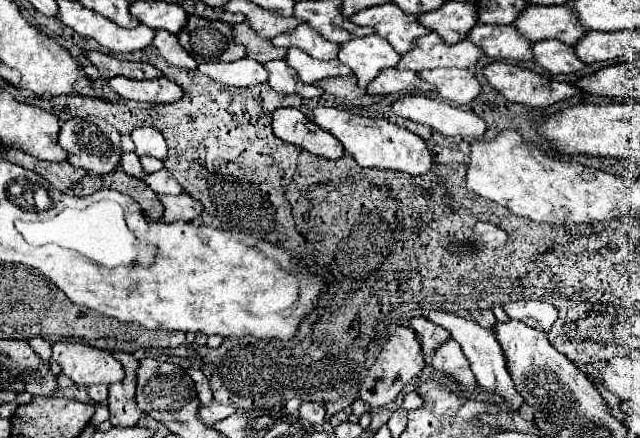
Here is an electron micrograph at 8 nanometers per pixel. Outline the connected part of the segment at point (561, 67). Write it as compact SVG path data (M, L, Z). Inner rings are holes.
M557 39L533 43L531 51L533 51L533 61L551 75L575 73L585 67L585 63L581 63L571 51L571 45L565 45Z

